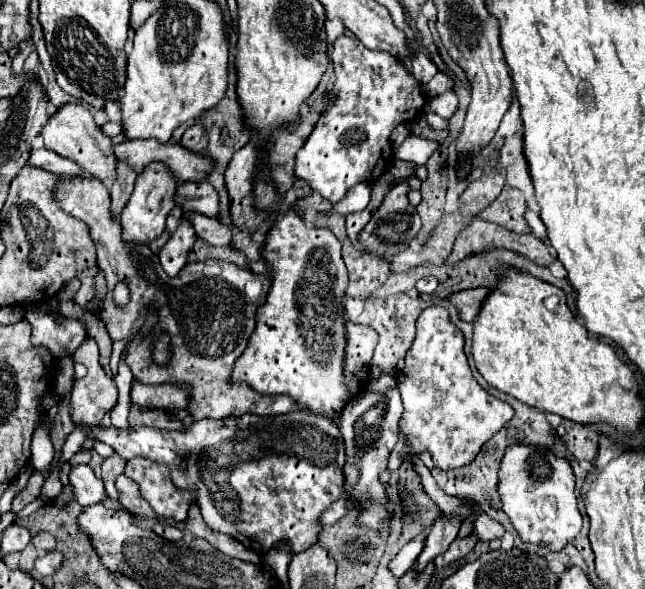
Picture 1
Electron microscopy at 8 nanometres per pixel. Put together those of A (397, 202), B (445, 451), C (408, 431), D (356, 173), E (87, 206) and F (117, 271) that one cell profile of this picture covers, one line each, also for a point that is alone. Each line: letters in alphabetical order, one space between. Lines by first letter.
A
B C
D
E F

